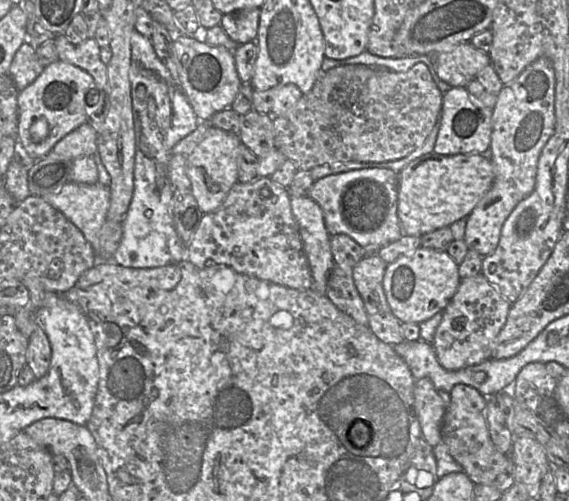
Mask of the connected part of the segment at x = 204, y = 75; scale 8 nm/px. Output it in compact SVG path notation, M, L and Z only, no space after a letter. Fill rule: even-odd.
M188 36L178 37L173 47L179 86L200 122L208 122L214 114L230 108L242 86L233 53L224 47L210 46Z

